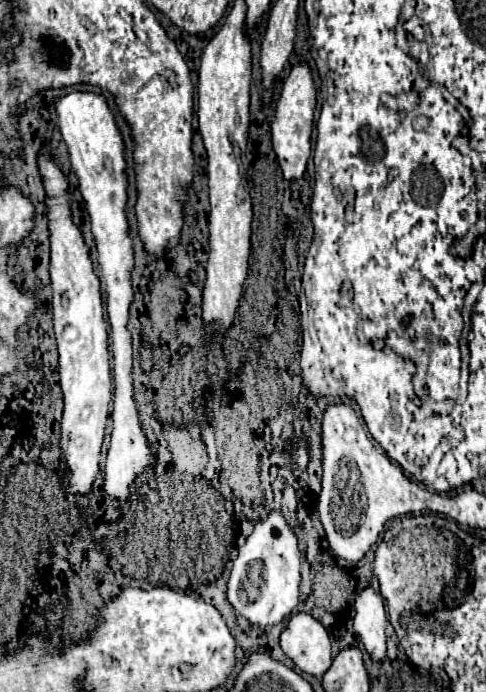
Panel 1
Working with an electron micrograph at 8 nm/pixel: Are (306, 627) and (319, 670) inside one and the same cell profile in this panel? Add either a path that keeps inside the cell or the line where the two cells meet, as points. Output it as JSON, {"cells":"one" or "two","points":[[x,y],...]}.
{"cells":"one","points":[[311,649]]}

